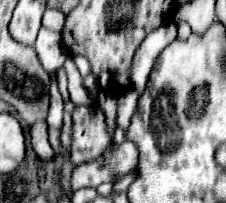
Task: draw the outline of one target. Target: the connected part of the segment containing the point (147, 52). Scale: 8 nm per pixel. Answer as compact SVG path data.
M173 21L161 25L159 29L155 29L153 33L149 33L145 37L145 41L141 43L141 47L137 49L137 55L133 59L133 67L131 67L131 85L137 93L143 93L145 83L149 79L149 73L159 57L159 53L177 37L177 25Z

